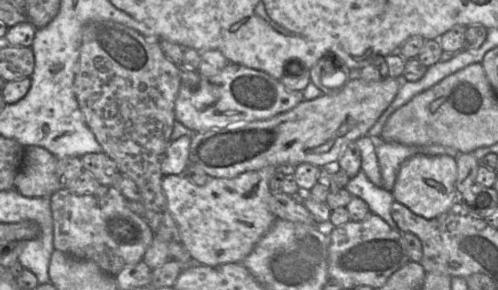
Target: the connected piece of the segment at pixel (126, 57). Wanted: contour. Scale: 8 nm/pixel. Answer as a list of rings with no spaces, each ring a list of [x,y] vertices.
[[[92,21],[82,29],[82,40],[74,80],[74,93],[85,123],[92,131],[103,153],[118,166],[123,176],[135,182],[145,208],[145,221],[154,235],[164,241],[172,260],[185,266],[193,264],[183,245],[176,222],[169,209],[162,189],[162,162],[169,147],[175,119],[175,100],[182,84],[178,66],[161,50],[158,39],[147,39],[136,30],[112,21]]]

